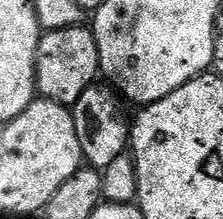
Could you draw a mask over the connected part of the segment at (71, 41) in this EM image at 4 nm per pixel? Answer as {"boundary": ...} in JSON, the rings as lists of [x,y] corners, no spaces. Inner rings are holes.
{"boundary":[[[89,26],[45,32],[37,51],[37,91],[44,99],[72,106],[101,71],[101,59],[93,29]]]}

